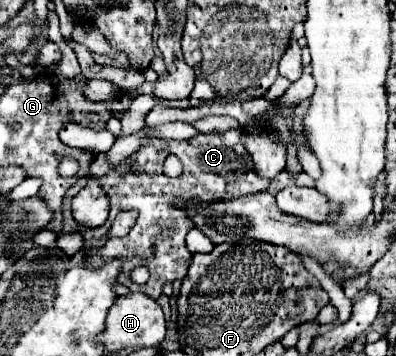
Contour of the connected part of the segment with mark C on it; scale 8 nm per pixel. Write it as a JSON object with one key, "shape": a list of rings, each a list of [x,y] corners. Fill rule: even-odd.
{"shape":[[[229,129],[223,133],[215,131],[215,133],[207,133],[207,135],[197,133],[189,141],[145,139],[141,149],[137,153],[129,155],[119,165],[109,165],[107,153],[97,153],[97,159],[93,159],[91,175],[97,177],[103,183],[105,191],[109,193],[111,213],[109,213],[107,223],[101,225],[99,229],[85,229],[73,221],[71,199],[85,187],[85,179],[79,179],[73,187],[69,187],[69,191],[65,193],[65,199],[63,199],[63,205],[61,205],[63,229],[61,229],[61,233],[73,231],[73,233],[83,235],[83,241],[85,241],[83,251],[85,251],[85,259],[89,259],[89,263],[105,263],[105,259],[121,259],[123,265],[121,265],[121,275],[117,277],[117,281],[121,285],[129,287],[129,291],[145,293],[151,299],[157,299],[161,295],[163,283],[183,279],[187,275],[187,269],[189,269],[189,263],[193,257],[189,253],[189,249],[185,247],[185,235],[193,229],[193,223],[185,209],[169,207],[169,203],[173,199],[185,199],[185,201],[199,199],[199,203],[213,203],[213,199],[235,199],[241,195],[265,191],[269,187],[269,181],[261,179],[253,171],[251,157],[241,141],[239,129]],[[171,153],[183,163],[183,175],[177,179],[165,177],[161,171],[163,161]],[[129,207],[139,209],[139,221],[135,223],[135,227],[129,231],[127,237],[121,237],[121,239],[111,237],[111,239],[107,239],[107,245],[103,249],[95,249],[93,245],[89,245],[89,241],[97,241],[103,235],[107,235],[115,215]],[[137,265],[145,265],[151,271],[151,277],[145,285],[137,285],[129,279],[129,273]]]}

